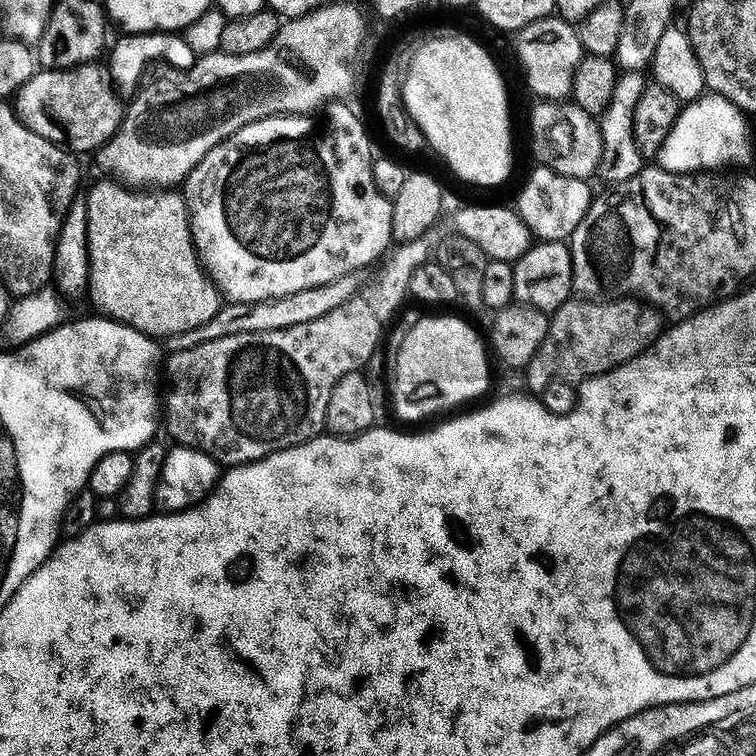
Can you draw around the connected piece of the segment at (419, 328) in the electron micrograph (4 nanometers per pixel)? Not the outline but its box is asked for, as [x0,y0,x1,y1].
[392,316,492,424]

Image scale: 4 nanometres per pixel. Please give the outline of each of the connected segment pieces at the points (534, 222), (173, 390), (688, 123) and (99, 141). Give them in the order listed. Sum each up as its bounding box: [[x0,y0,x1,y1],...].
[[519,166,594,241],[166,336,270,469],[658,94,752,174],[12,66,118,150]]

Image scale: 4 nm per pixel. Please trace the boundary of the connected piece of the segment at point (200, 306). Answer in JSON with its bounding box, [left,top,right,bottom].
[87,180,221,338]

